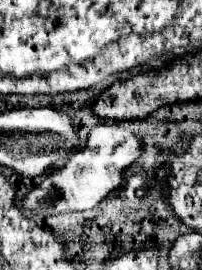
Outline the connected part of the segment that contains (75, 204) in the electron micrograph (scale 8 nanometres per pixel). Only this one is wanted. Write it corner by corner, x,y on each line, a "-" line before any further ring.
97,124
89,132
87,148
75,156
49,178
45,178
35,190
31,190
23,202
23,208
49,218
61,212
77,212
95,208
111,190
121,186
123,172
135,164
143,154
143,138
111,124

